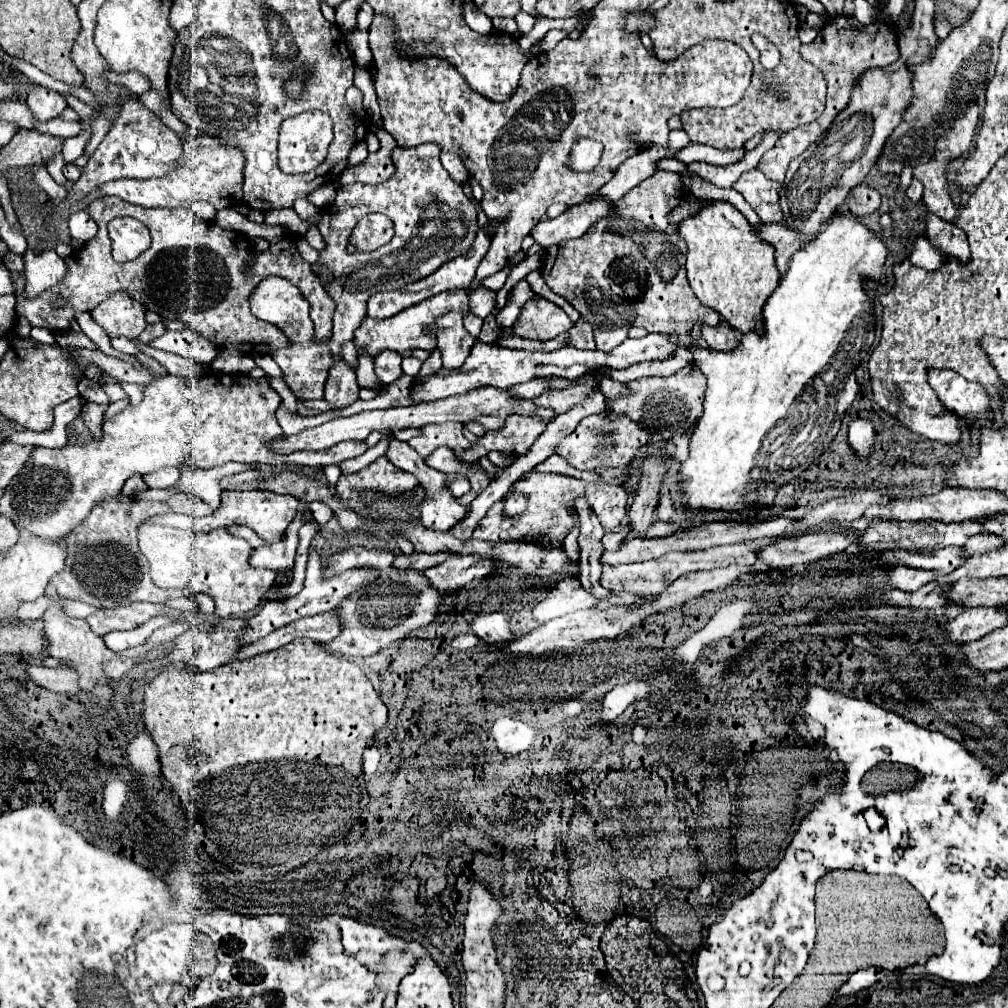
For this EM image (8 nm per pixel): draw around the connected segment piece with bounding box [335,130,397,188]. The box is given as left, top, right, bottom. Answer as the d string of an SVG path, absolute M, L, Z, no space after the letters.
M379 130L377 134L381 140L379 152L369 154L359 166L347 168L335 182L335 188L339 188L341 184L355 184L355 182L377 184L377 182L385 182L393 174L391 152L397 146L397 142L393 138L389 138L389 132L385 132L385 130Z

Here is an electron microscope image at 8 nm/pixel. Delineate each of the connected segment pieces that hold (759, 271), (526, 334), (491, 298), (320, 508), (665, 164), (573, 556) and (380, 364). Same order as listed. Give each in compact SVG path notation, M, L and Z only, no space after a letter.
M703 202L697 216L679 224L679 234L687 242L687 278L707 308L713 308L731 328L741 334L763 332L761 308L779 284L779 270L775 266L773 248L761 242L745 216L729 202Z
M533 296L521 306L521 314L513 326L513 334L529 340L551 340L573 326L569 316L553 302Z
M477 286L477 290L473 290L469 294L471 312L479 318L487 318L489 312L495 308L495 296L497 296L497 292L487 290L485 286Z
M321 502L309 504L309 510L311 510L311 514L313 514L313 518L315 518L315 522L319 526L323 526L325 522L329 522L331 516L333 516L333 512L329 512L329 508L325 508L325 504L321 504Z
M661 160L659 162L659 168L661 170L671 170L671 172L675 172L675 174L689 174L689 170L687 170L687 166L681 162L681 160Z
M573 513L573 516L575 519L575 526L573 527L571 532L569 532L569 534L566 536L564 540L564 547L566 549L568 559L570 559L573 562L577 562L579 559L579 551L578 551L579 546L578 546L577 538L579 535L580 521L575 513Z
M383 352L381 356L377 356L375 370L377 370L377 376L383 384L391 384L401 378L401 374L403 374L401 360L403 358L397 356L397 352Z

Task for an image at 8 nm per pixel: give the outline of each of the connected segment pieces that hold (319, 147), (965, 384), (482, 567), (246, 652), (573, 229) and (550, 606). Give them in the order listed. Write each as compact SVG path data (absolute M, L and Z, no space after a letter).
M303 112L299 116L283 120L279 128L279 164L285 174L299 174L317 168L325 156L327 148L333 140L333 122L323 112Z
M929 370L929 386L937 392L941 404L957 414L959 418L965 418L967 424L987 418L993 420L991 408L989 408L989 394L985 388L977 382L969 382L961 378L953 370Z
M457 556L457 560L447 558L445 562L423 570L421 576L427 578L433 590L451 596L475 578L485 578L493 570L493 564L485 564L485 560L473 560L473 556Z
M335 610L323 612L323 614L315 614L309 618L301 618L295 620L293 624L287 624L283 628L277 628L275 632L267 634L265 638L245 644L239 648L235 660L247 660L251 656L263 654L263 652L271 652L275 648L281 648L285 644L289 644L295 638L311 638L315 642L331 642L335 636L339 636L341 632L341 620L339 614Z
M595 200L595 202L581 202L577 206L571 206L567 212L561 216L541 222L533 228L531 236L535 238L537 244L543 248L555 246L561 240L571 240L579 238L587 232L591 224L595 224L599 218L607 216L609 212L609 202L607 200Z
M563 578L559 584L555 584L555 588L551 588L551 592L547 594L545 600L541 600L535 610L533 610L533 618L539 624L545 624L549 620L555 620L563 614L569 612L577 612L577 610L587 610L591 608L599 598L595 598L589 590L581 590L579 578Z

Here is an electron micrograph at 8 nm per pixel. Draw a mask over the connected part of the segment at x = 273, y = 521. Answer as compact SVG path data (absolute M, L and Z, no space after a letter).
M223 490L221 494L221 506L209 514L209 516L203 516L203 518L195 518L195 516L187 516L187 514L161 514L161 516L153 516L145 522L149 524L165 524L165 526L175 526L175 528L191 528L193 532L211 532L213 528L221 528L221 526L231 526L233 520L249 520L249 524L243 524L243 526L249 526L253 528L265 544L273 544L273 542L279 542L281 540L281 526L289 526L291 520L295 518L297 514L297 500L293 500L293 496L269 496L269 492L257 492L257 490L249 490L249 492L235 492L235 490Z

